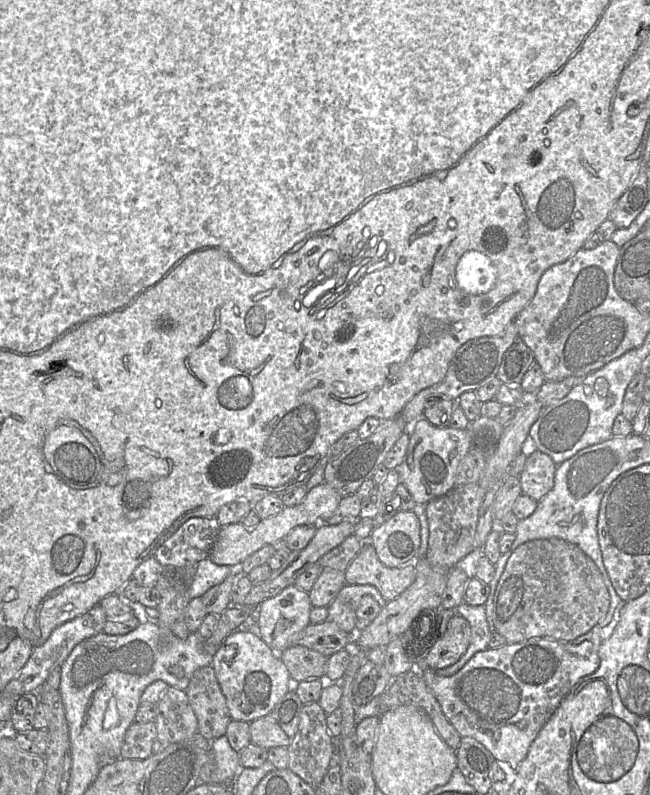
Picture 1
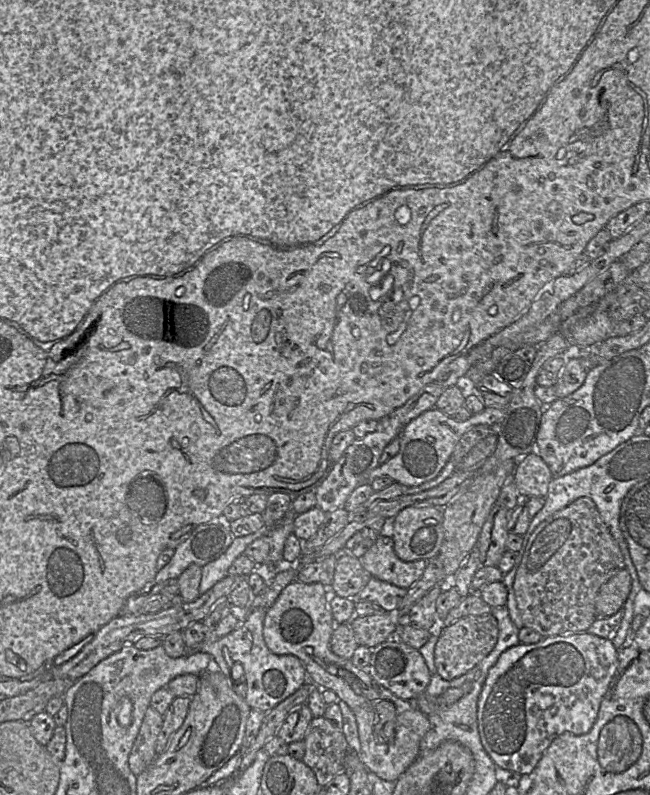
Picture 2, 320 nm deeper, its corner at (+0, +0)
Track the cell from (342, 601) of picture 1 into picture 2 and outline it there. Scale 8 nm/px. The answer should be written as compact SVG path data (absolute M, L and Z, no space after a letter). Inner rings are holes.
M372 577L357 594L356 601L374 602L384 611L393 611L406 594L407 589Z

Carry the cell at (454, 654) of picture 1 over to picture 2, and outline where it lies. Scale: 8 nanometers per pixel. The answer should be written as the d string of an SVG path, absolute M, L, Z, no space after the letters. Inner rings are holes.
M491 613L466 616L442 627L434 649L437 673L445 680L453 680L466 674L493 650L498 634L497 620Z

